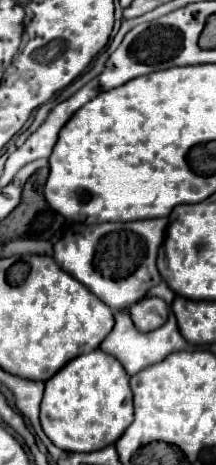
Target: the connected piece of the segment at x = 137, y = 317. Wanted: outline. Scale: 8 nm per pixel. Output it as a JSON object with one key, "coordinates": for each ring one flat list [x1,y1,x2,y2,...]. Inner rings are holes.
{"coordinates":[[145,297,133,307,129,307,129,315,137,329,147,333,161,327,167,321,169,307,165,305,165,301,161,301,161,297]]}

